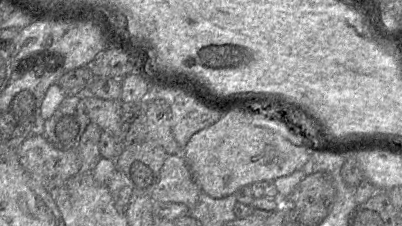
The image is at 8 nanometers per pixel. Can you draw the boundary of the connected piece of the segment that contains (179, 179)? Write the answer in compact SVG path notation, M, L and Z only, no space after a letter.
M182 154L169 155L160 170L158 183L151 193L154 203L182 203L189 209L198 202L200 189Z

